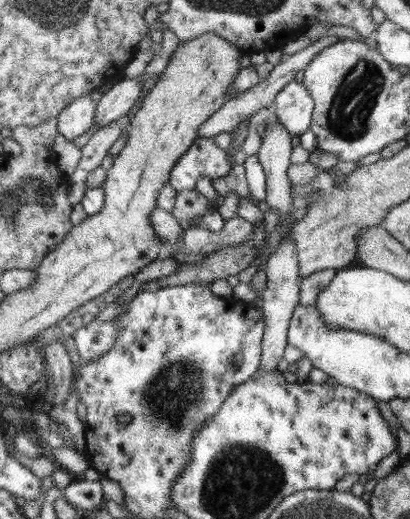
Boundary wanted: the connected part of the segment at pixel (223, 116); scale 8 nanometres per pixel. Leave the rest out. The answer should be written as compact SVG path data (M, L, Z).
M335 35L321 37L320 39L317 39L313 45L310 45L309 47L289 56L284 56L281 62L273 67L273 70L267 78L260 80L255 86L253 86L253 88L251 88L251 90L247 90L247 92L228 98L219 110L216 110L215 113L209 116L209 118L201 124L198 130L198 136L206 136L207 138L211 138L217 136L217 134L221 134L221 132L231 133L235 130L235 128L237 128L237 126L239 126L240 122L250 118L253 114L255 114L255 112L261 110L261 108L272 109L275 97L277 97L277 94L286 84L289 84L289 82L294 80L295 73L299 70L303 70L320 50L323 50L332 44L338 43L339 41L339 37L335 37Z

